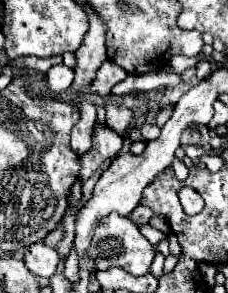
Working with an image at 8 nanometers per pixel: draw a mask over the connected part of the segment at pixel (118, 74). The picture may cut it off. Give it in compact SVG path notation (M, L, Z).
M110 62L110 66L100 66L100 70L96 72L96 82L92 84L92 92L100 98L108 98L110 90L114 84L122 82L128 74L122 68L116 68L116 64Z

